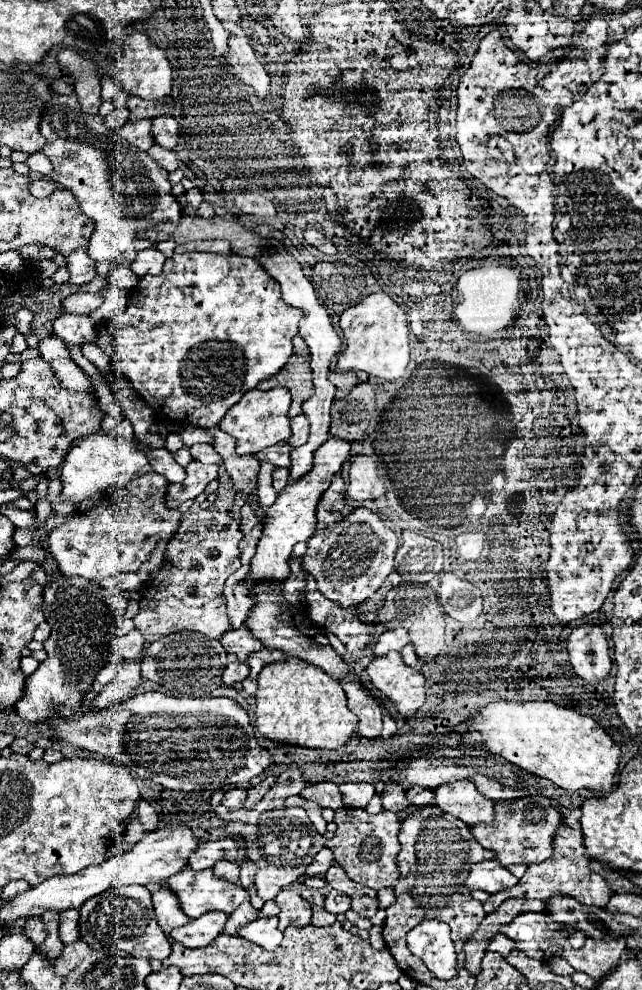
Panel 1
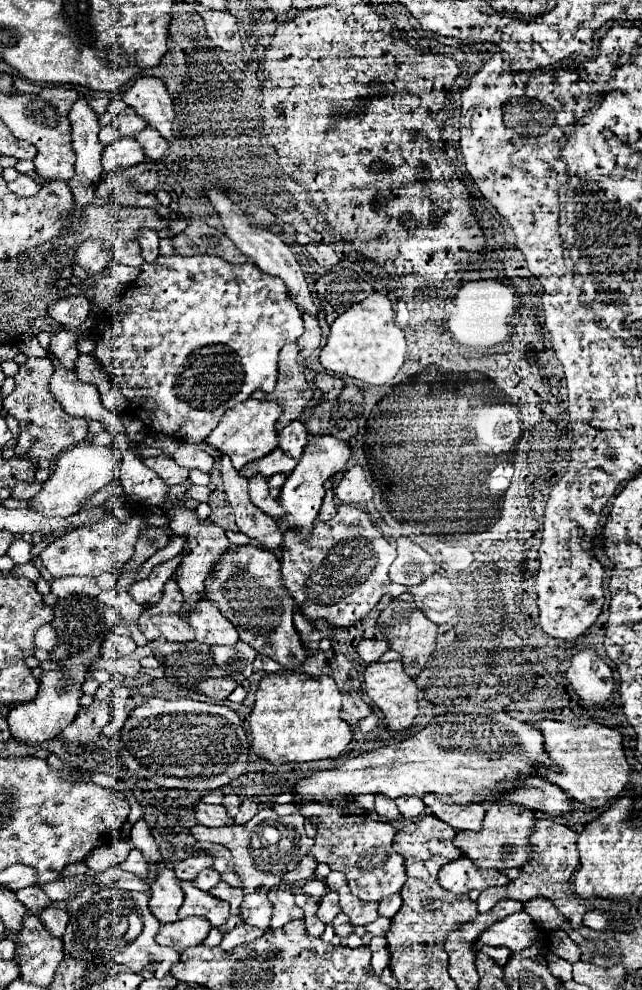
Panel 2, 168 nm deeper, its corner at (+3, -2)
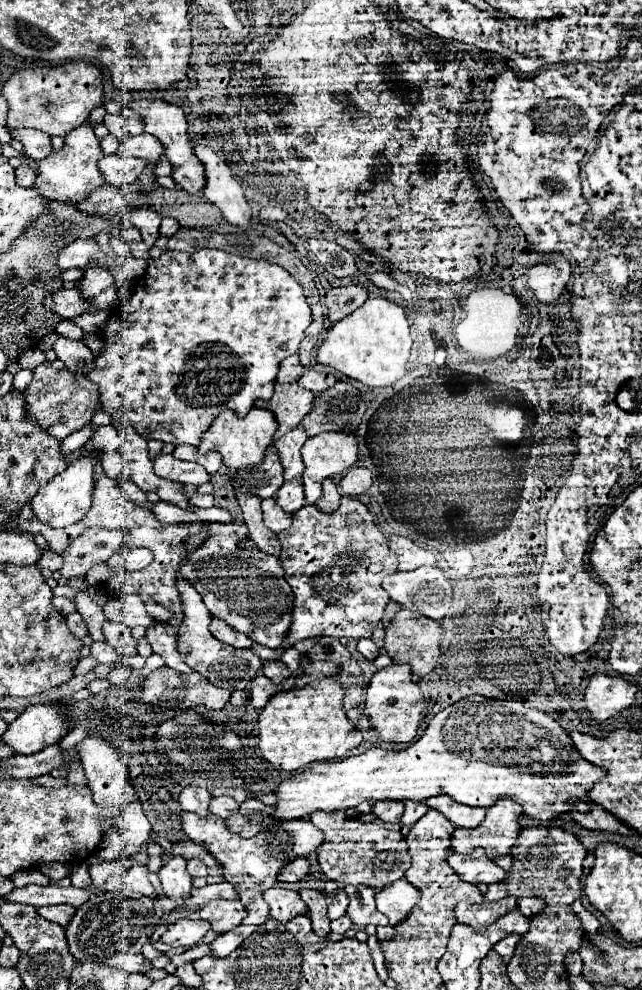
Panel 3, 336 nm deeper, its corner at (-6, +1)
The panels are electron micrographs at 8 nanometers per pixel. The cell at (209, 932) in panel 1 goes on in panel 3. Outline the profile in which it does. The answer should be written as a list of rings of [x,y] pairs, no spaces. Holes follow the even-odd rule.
[[[184,918],[184,920],[176,920],[174,924],[170,924],[170,928],[164,932],[164,936],[160,940],[168,946],[190,948],[190,946],[202,942],[202,938],[206,936],[208,930],[210,930],[210,924],[206,920]]]

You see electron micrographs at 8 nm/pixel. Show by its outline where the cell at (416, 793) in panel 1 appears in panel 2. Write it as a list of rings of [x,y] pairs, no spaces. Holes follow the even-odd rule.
[[[403,797],[403,799],[397,799],[397,807],[399,807],[403,819],[417,819],[417,817],[421,817],[425,813],[425,807],[423,807],[421,799]]]

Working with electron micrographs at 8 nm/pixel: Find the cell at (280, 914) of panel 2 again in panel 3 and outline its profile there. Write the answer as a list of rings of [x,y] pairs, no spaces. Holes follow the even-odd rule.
[[[270,888],[264,892],[264,900],[270,904],[270,918],[276,922],[290,922],[300,914],[306,914],[308,906],[294,890]]]

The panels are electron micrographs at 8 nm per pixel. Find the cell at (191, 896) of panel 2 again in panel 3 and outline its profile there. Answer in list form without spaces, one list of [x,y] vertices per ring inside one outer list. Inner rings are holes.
[[[210,900],[200,910],[192,912],[190,918],[202,918],[212,924],[216,932],[228,932],[236,928],[246,916],[246,910],[240,900]]]

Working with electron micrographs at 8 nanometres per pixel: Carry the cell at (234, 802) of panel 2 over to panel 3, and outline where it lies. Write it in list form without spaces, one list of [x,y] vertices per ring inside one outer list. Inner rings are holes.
[[[218,796],[212,800],[212,814],[220,818],[228,818],[238,812],[240,812],[240,804],[232,796]]]

